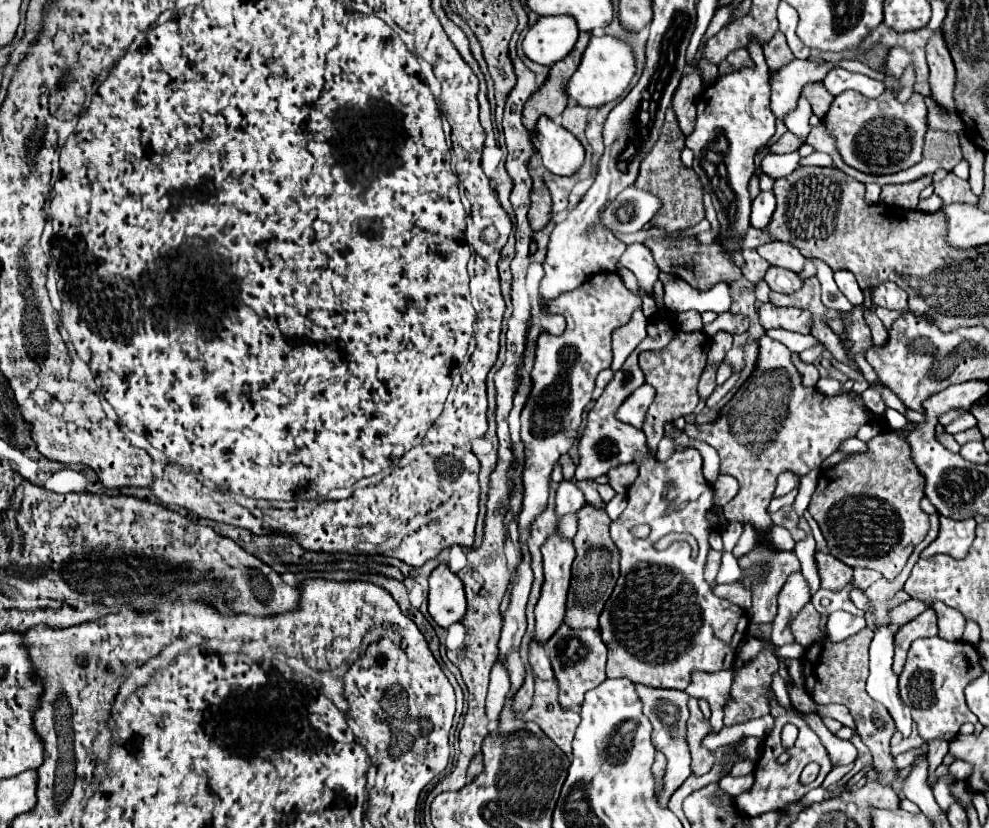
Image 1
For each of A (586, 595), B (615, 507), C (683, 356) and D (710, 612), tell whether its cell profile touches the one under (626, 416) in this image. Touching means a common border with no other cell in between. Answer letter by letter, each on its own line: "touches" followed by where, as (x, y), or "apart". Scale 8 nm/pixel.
A: apart
B: apart
C: touches (650, 404)
D: touches (623, 422)

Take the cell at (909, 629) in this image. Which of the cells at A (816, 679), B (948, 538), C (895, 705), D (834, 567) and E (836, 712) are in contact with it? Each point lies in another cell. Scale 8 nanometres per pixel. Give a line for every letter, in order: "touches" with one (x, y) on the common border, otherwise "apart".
A: apart
B: apart
C: touches (893, 652)
D: apart
E: apart

